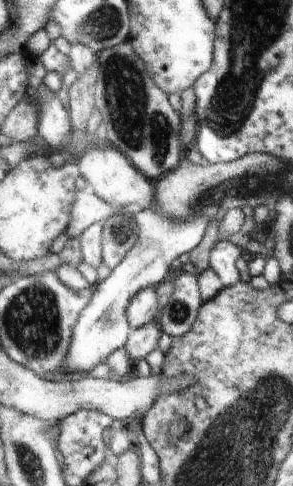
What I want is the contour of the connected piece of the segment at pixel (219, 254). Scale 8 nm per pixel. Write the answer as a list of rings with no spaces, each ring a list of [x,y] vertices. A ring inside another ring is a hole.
[[[219,241],[210,253],[210,267],[217,273],[223,287],[234,286],[240,280],[240,273],[236,268],[238,258],[247,254],[241,247],[230,241]]]

